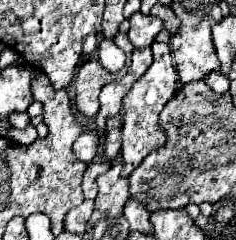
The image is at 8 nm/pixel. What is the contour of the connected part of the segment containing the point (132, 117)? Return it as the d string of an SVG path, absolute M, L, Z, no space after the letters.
M152 43L152 53L154 61L150 69L134 83L130 93L124 99L122 105L122 127L120 127L120 137L122 137L122 159L124 159L124 169L122 177L128 177L140 163L142 159L154 151L154 147L162 145L166 141L166 133L160 127L160 113L164 105L174 97L176 93L176 83L178 83L178 73L174 71L170 49L166 43Z

